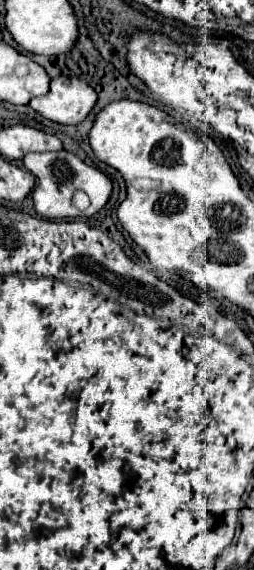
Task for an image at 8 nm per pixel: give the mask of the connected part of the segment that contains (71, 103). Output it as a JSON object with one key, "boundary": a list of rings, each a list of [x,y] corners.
{"boundary":[[[58,76],[50,80],[48,94],[32,98],[30,106],[58,124],[82,122],[96,104],[96,92],[80,78]]]}

